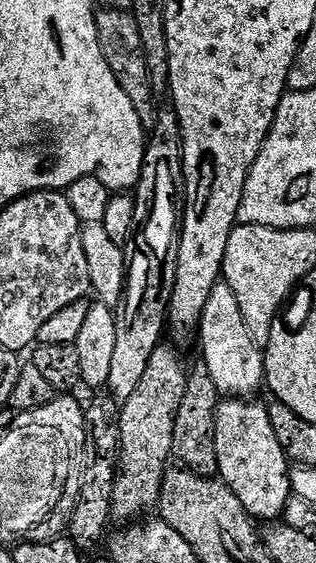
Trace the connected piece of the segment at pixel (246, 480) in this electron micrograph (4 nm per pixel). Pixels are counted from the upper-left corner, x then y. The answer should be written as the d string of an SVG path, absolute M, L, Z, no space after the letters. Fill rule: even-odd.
M223 399L219 402L219 410L215 416L218 476L224 485L231 488L233 495L241 499L241 507L245 507L245 511L252 519L266 523L282 518L287 502L291 500L293 494L289 460L281 443L278 442L277 435L274 434L267 405L255 400L259 399Z

